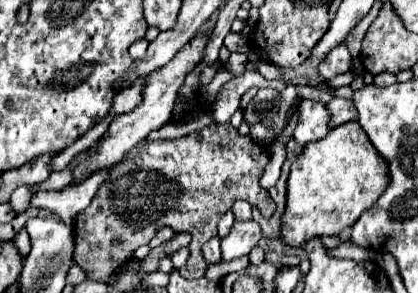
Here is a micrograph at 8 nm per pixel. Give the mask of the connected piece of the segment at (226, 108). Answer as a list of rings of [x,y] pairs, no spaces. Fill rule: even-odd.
[[[243,73],[241,77],[235,77],[221,87],[221,91],[213,103],[213,119],[217,123],[227,123],[233,117],[233,113],[239,109],[241,95],[255,85],[257,88],[276,89],[278,93],[281,93],[287,83],[283,79],[265,81],[259,73]]]

